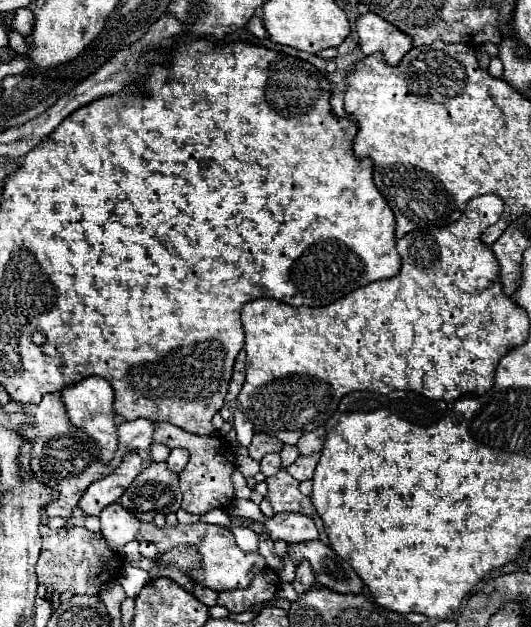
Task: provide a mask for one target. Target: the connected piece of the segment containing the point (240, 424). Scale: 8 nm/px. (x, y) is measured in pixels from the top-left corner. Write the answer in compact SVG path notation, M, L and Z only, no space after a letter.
M240 408L234 412L232 422L234 422L234 430L236 430L238 444L240 444L242 448L248 448L248 446L250 446L250 440L252 440L254 430L252 430L252 424L244 418L244 414L242 414L242 410L240 410Z

